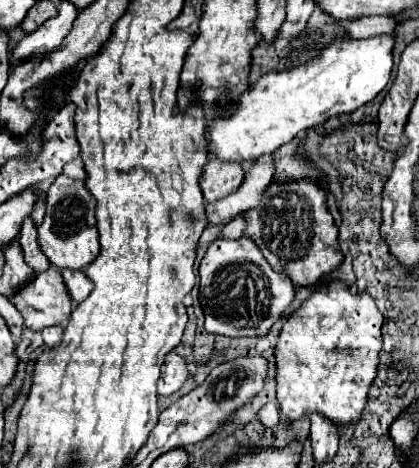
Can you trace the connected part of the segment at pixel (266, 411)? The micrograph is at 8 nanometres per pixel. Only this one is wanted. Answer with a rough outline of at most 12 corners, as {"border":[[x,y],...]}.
{"border":[[276,404],[258,412],[264,426],[274,428],[280,420]]}

